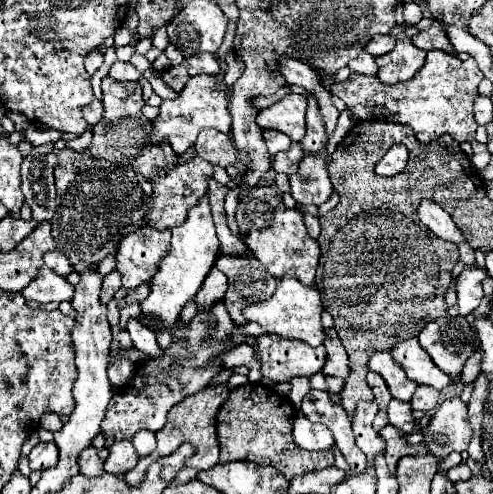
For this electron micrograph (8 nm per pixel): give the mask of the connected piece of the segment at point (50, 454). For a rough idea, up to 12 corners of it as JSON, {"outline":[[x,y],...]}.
{"outline":[[39,443],[29,453],[33,471],[55,467],[55,443]]}

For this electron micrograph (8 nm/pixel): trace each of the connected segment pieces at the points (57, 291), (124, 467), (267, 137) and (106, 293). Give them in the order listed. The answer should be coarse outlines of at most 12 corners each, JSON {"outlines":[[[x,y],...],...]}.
{"outlines":[[[43,265],[23,289],[27,301],[73,299],[73,285]],[[113,443],[105,471],[125,475],[137,465],[133,443]],[[275,129],[263,131],[271,155],[287,151],[291,141]],[[117,271],[105,275],[101,301],[107,305],[119,287]]]}

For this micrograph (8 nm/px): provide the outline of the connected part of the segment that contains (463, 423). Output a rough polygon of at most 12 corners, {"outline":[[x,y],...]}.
{"outline":[[445,399],[421,433],[443,459],[471,441],[467,405]]}

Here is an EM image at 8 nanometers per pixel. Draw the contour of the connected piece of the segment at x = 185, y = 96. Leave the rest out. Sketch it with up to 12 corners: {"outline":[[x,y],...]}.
{"outline":[[193,77],[161,103],[153,141],[183,155],[201,129],[231,131],[231,87]]}

